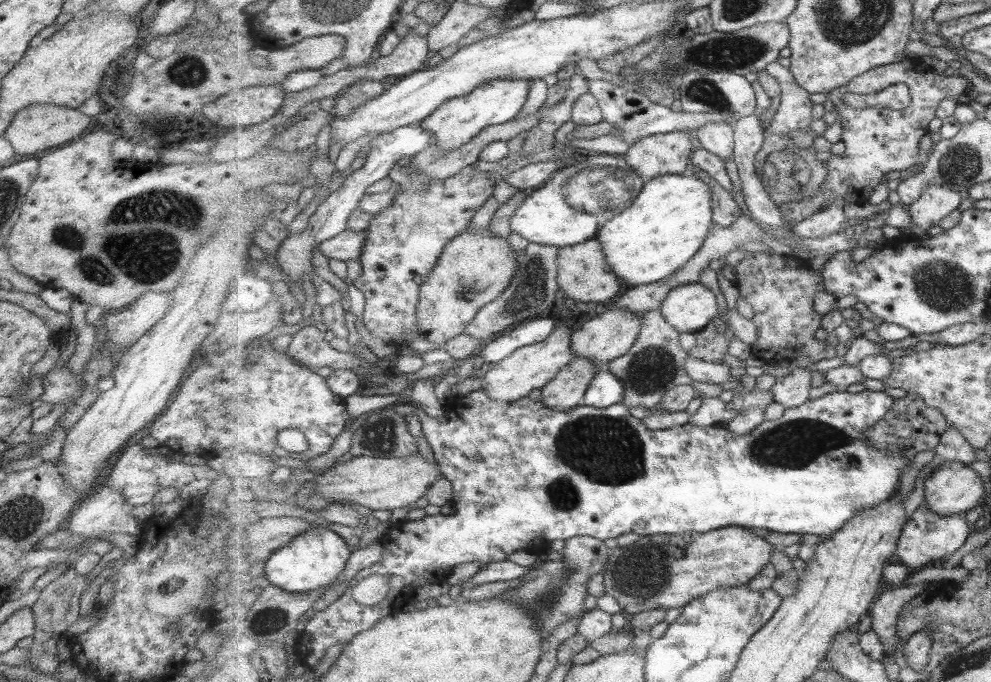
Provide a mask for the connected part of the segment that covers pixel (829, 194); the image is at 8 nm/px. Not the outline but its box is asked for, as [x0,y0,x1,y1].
[779,58,971,228]

